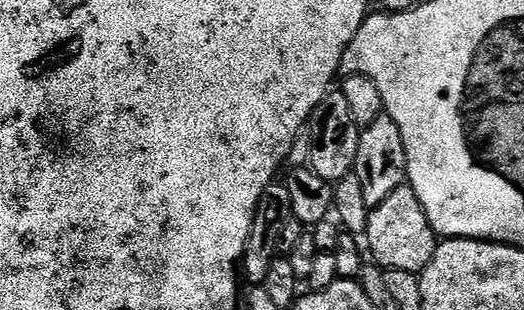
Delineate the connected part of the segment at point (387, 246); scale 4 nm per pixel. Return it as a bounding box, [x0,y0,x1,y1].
[365,184,437,275]

